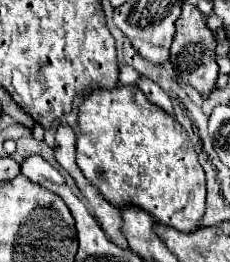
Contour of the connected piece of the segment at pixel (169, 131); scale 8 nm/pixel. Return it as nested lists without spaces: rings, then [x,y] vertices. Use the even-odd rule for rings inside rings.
[[[116,86],[112,90],[96,88],[88,92],[78,108],[76,136],[76,164],[112,206],[122,208],[124,204],[134,204],[178,232],[192,232],[200,226],[206,208],[206,180],[194,146],[174,116],[152,104],[138,86]]]

